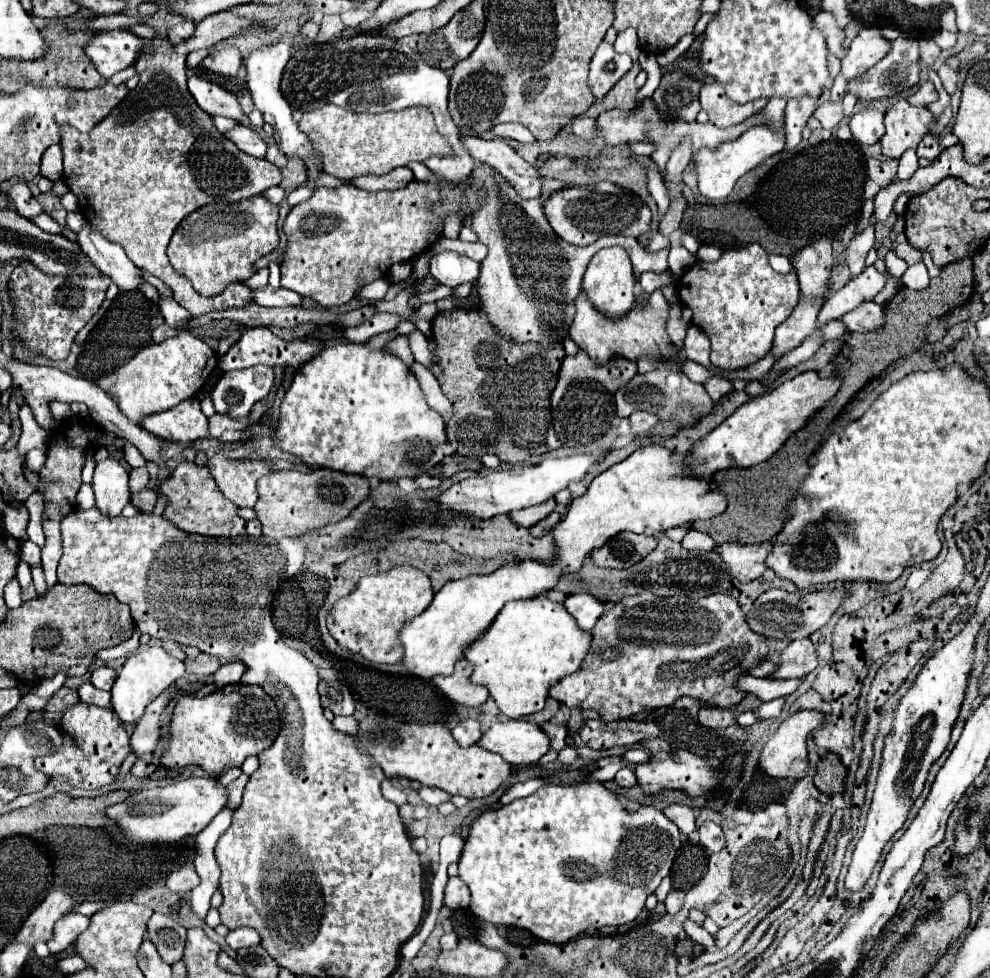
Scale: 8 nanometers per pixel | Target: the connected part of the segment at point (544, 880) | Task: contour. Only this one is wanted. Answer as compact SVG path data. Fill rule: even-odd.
M583 783L577 787L557 787L557 785L547 785L539 791L535 791L529 797L523 799L515 799L509 805L503 805L497 811L487 811L483 813L469 831L469 837L465 841L465 849L463 855L459 859L459 877L467 883L469 891L471 891L471 903L469 903L469 911L493 925L513 925L513 927L521 927L531 931L535 937L549 941L549 943L567 943L569 939L589 931L589 929L601 929L605 925L623 925L633 921L645 907L645 899L655 893L655 889L659 887L661 879L671 871L673 859L677 855L681 847L681 833L679 829L673 825L673 821L669 821L663 811L651 807L651 805L643 805L639 811L635 813L627 813L615 799L615 795L603 785L603 783Z

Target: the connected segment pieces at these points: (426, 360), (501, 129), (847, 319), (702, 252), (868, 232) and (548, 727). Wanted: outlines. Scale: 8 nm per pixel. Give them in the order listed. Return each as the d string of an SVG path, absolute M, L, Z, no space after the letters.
M415 331L409 335L409 345L411 345L411 351L415 355L415 359L425 365L425 367L431 367L435 363L435 357L433 357L433 351L425 339L425 335L421 331Z
M501 123L501 125L493 127L493 133L495 133L495 137L515 139L515 141L521 141L521 143L531 143L531 141L535 141L533 133L531 133L527 127L521 127L521 125L517 125L517 123Z
M863 303L855 311L849 311L847 315L843 315L841 321L845 323L845 327L849 331L859 331L859 333L873 331L873 329L881 327L881 323L883 323L883 305Z
M703 245L703 247L699 249L699 253L697 253L697 259L705 261L705 263L713 263L713 261L717 261L719 257L721 257L721 249L717 249L717 247L713 247L713 245Z
M871 219L869 227L853 239L853 243L849 245L849 249L847 249L845 255L843 255L843 257L847 259L847 263L849 263L851 275L859 275L859 273L863 271L863 267L865 267L865 257L867 257L867 253L869 253L869 251L873 249L873 245L875 245L873 225L875 225L875 219Z
M543 723L541 729L547 733L549 741L551 741L551 749L555 751L561 751L565 745L567 745L567 727L565 725L557 725L557 723Z

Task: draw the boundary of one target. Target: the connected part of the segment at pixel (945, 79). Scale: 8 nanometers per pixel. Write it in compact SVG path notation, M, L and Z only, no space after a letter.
M943 63L937 71L937 75L941 77L941 83L945 87L945 91L951 95L955 89L957 89L957 71L953 71L947 63Z

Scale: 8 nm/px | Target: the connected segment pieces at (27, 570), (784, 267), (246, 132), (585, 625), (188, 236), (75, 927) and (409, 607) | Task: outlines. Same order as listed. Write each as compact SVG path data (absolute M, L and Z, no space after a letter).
M21 561L17 569L19 569L19 571L17 571L17 581L19 581L19 585L21 585L23 589L27 589L27 587L31 585L31 567L29 567L25 561Z
M771 255L771 267L779 273L789 273L791 271L791 263L789 263L789 257L785 255Z
M235 125L231 131L225 133L225 137L233 141L243 153L249 153L253 157L265 157L267 153L267 143L261 139L261 135L245 125Z
M587 593L569 595L563 605L565 605L565 609L569 611L569 615L577 621L577 625L583 631L591 631L593 625L595 625L595 621L603 613L601 601L597 601L593 595L587 595Z
M263 195L243 199L241 203L211 203L205 205L181 221L181 227L173 233L167 247L173 267L193 281L195 291L205 297L221 293L229 283L247 281L255 269L253 261L271 253L277 243L277 205L269 203Z
M71 913L65 919L59 919L55 923L53 935L47 941L51 953L61 953L65 951L69 945L75 943L75 939L89 927L89 917L81 915L81 913Z
M397 565L385 573L361 577L355 591L331 605L327 629L331 637L351 653L359 653L375 663L399 663L401 645L397 641L397 633L405 621L425 611L431 599L431 579L415 567Z

